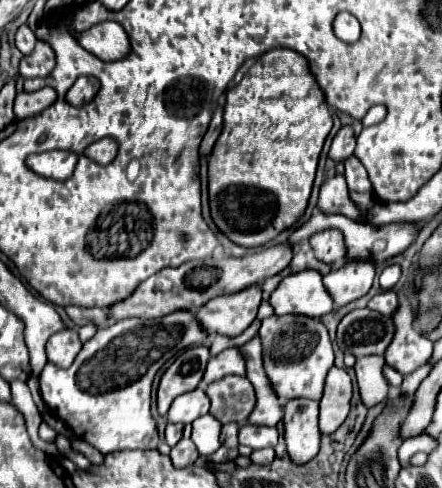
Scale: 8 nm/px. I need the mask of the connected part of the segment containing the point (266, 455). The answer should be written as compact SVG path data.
M263 448L263 450L253 450L251 460L253 464L271 464L275 458L275 450L273 448Z

